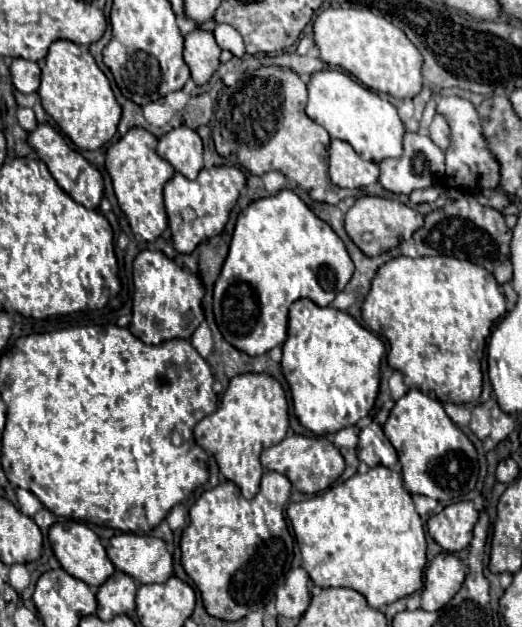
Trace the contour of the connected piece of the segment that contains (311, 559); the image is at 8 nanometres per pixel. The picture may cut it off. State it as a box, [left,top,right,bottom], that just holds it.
[286,465,426,609]

